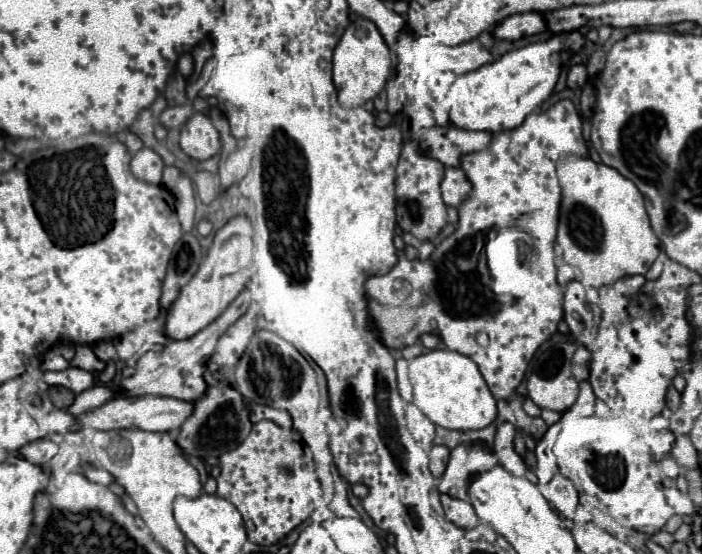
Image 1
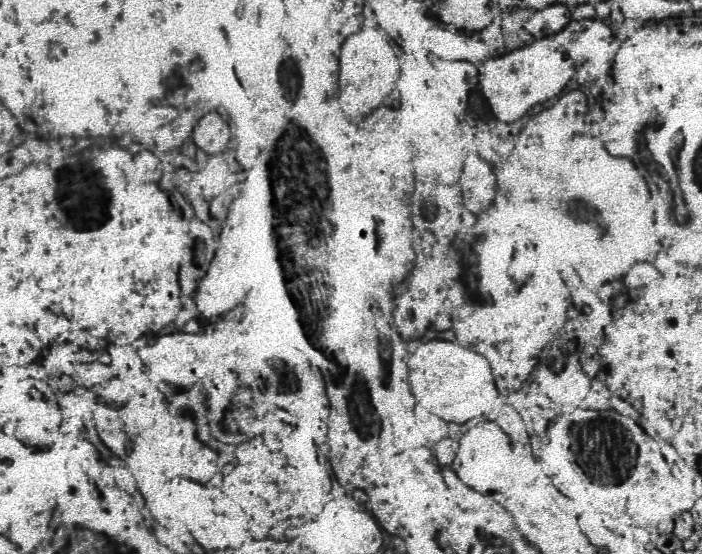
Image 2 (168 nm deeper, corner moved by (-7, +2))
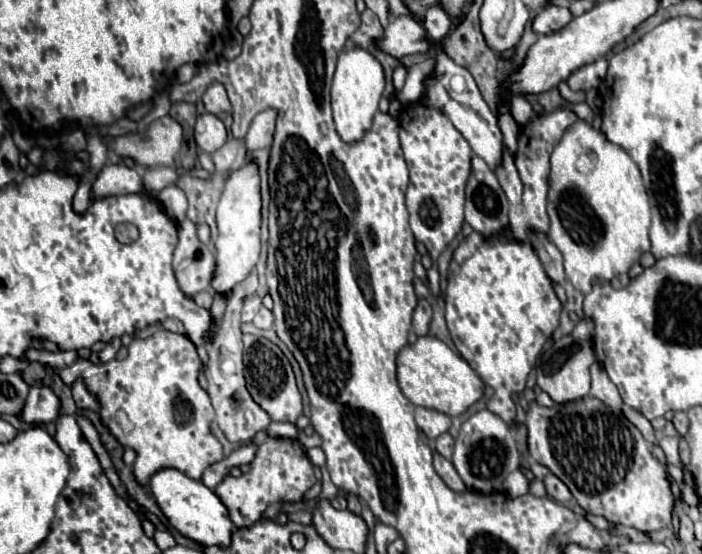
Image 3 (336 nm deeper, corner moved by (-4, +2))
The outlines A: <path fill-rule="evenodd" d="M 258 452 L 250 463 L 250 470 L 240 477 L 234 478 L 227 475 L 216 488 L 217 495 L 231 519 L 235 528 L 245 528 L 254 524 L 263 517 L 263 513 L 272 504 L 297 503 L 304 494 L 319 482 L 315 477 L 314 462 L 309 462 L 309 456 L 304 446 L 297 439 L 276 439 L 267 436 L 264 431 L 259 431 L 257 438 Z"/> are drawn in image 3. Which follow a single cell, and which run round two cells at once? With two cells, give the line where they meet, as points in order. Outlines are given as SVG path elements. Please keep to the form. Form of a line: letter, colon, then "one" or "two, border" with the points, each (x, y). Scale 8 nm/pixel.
A: one

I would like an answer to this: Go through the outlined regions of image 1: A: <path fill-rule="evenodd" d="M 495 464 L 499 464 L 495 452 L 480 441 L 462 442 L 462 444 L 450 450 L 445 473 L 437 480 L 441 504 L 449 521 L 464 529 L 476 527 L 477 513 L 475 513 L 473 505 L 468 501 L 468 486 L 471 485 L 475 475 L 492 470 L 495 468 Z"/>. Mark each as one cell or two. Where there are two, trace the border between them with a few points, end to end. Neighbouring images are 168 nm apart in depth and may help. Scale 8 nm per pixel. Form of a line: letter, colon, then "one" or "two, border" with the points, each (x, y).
A: two, border (440, 493), (448, 493), (453, 497), (467, 501)

